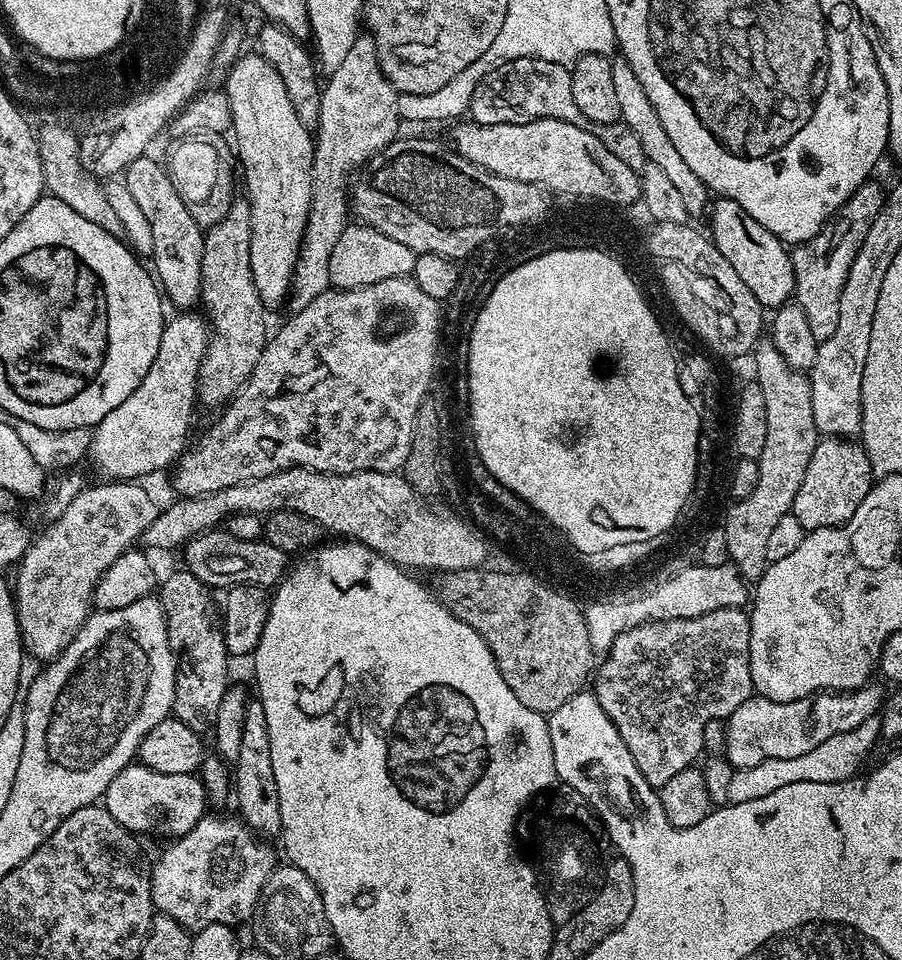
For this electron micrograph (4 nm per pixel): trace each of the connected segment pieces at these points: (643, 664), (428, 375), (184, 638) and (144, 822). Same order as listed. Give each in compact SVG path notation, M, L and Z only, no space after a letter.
M743 607L719 608L718 610L710 610L701 616L677 618L677 620L650 620L647 624L626 628L616 635L614 642L601 660L604 661L601 664L599 661L594 672L596 701L600 703L602 710L606 710L606 718L610 718L610 722L614 722L622 742L626 742L626 750L630 750L630 758L634 758L634 766L642 774L642 778L646 778L648 785L657 790L666 782L670 782L670 778L674 778L674 774L678 774L678 770L691 768L701 759L700 751L703 750L704 743L706 743L703 730L708 724L723 721L731 716L734 710L738 710L738 706L742 706L742 702L752 699L754 695L750 678L750 616Z
M411 275L386 278L382 282L367 284L361 288L338 288L318 294L310 306L299 309L270 339L262 350L262 358L254 366L254 374L241 386L239 392L223 405L216 424L204 432L204 437L197 442L196 448L189 447L180 456L175 465L176 488L181 497L205 496L214 490L226 490L242 480L257 480L287 468L310 468L314 472L394 472L403 469L410 454L414 438L414 422L424 400L429 399L428 387L432 384L432 375L436 372L436 351L440 348L440 316L442 320L441 301L435 300L418 284Z
M187 570L172 572L165 580L163 577L158 588L170 650L178 654L171 715L190 726L192 732L201 734L207 733L207 728L209 731L215 725L219 704L230 685L230 653L224 644L224 634L217 617L216 620L212 617L211 594L209 585L203 584L194 573Z
M133 762L124 768L110 782L102 797L102 806L112 815L126 831L133 834L140 832L156 832L159 828L169 828L173 837L184 836L206 814L206 793L204 781L199 775L187 772L186 774L162 774L147 768L145 764Z

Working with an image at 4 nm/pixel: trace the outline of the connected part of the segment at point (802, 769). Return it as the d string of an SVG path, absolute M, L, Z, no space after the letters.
M879 715L866 718L854 730L839 732L826 738L821 744L812 745L812 749L796 758L778 758L767 760L747 770L733 771L730 778L728 803L750 802L754 798L766 798L778 786L790 786L790 782L842 782L853 779L860 763L868 756L868 751L881 739Z

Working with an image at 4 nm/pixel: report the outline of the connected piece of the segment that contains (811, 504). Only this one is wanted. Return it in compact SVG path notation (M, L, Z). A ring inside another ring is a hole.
M829 435L817 443L810 466L806 466L806 478L802 478L802 486L798 486L791 510L791 515L796 516L806 530L834 528L844 524L872 489L874 473L868 453L854 441L852 438Z

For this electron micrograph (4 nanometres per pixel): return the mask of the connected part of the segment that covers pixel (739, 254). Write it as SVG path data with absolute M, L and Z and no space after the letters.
M717 199L711 205L711 212L711 242L720 251L722 258L726 258L730 266L734 266L738 278L742 278L742 282L750 286L754 298L758 298L758 302L766 310L777 310L789 303L793 299L796 287L792 257L784 241L770 234L766 226L754 222L754 218L750 218L750 214L746 214L746 210L742 210L742 206L738 206L738 202L733 200Z

